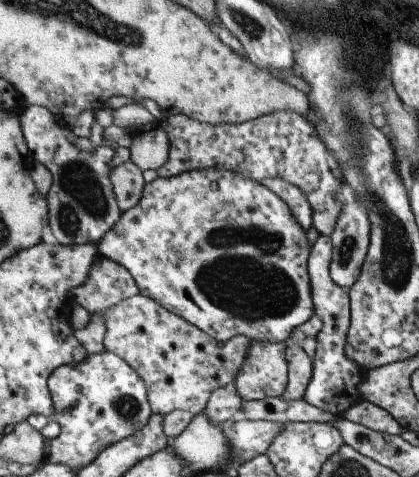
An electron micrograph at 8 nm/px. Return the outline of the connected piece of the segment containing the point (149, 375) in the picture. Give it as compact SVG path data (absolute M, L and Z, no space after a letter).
M142 294L122 299L119 303L103 311L106 332L102 341L104 349L121 357L137 373L146 387L146 398L153 414L164 416L173 410L185 410L196 414L203 411L211 392L233 382L247 355L250 340L245 336L233 336L227 341L218 342L203 333L187 320L168 312L157 301Z

